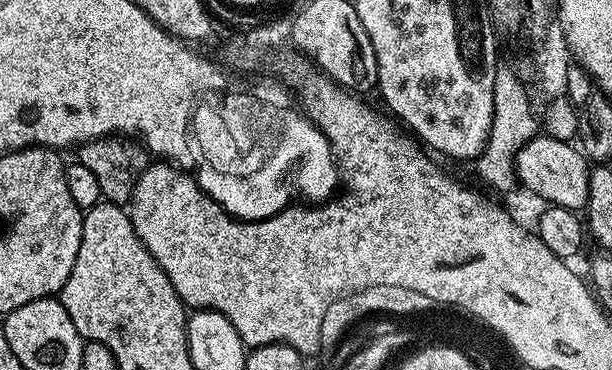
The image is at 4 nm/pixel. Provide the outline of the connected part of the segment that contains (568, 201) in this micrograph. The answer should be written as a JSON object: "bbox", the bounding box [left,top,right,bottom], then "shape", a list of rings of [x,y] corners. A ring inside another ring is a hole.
{"bbox":[516,134,590,210],"shape":[[[538,134],[522,150],[518,150],[516,155],[516,178],[519,187],[525,188],[528,192],[533,192],[536,196],[541,196],[545,205],[557,204],[563,208],[580,210],[587,205],[590,194],[590,161],[584,156],[580,148],[575,143],[559,141],[547,134]]]}

